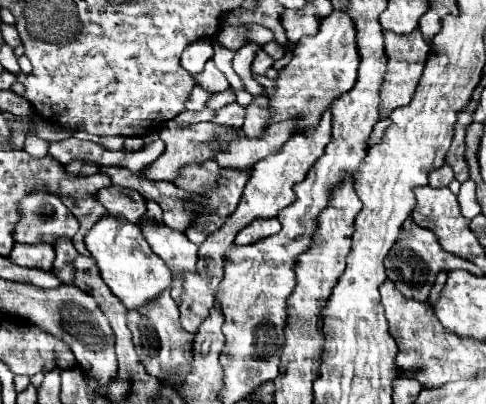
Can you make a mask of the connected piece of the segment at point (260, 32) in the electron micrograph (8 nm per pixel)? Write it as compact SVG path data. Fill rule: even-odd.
M254 24L254 26L252 26L252 30L250 30L250 34L248 34L248 40L250 40L250 42L260 42L260 44L264 46L266 42L274 40L274 36L270 34L270 30L268 30L268 28Z

